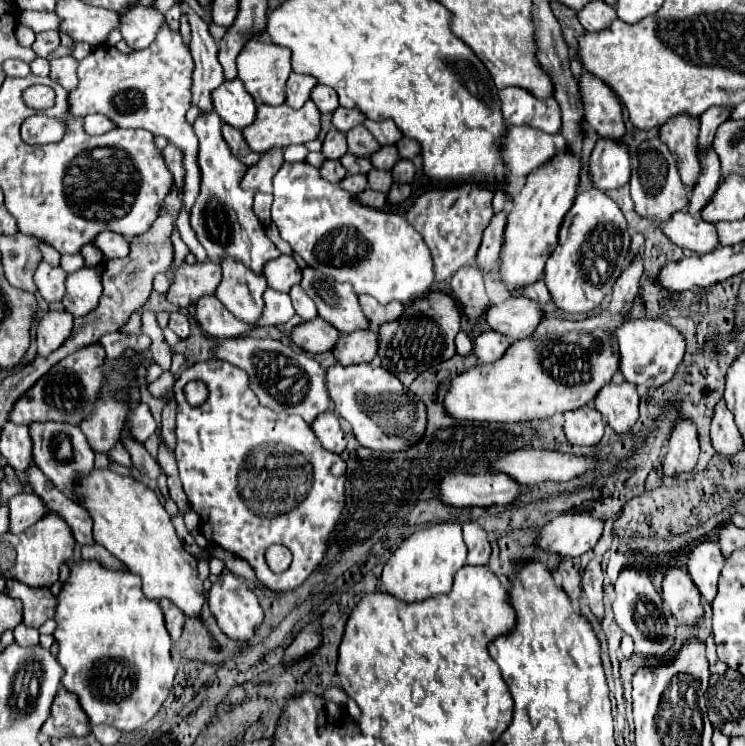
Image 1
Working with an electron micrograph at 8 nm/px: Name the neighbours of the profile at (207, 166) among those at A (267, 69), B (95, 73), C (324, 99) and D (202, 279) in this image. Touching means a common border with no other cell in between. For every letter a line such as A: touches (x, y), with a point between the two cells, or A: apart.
A: apart
B: touches (197, 166)
C: apart
D: touches (213, 261)

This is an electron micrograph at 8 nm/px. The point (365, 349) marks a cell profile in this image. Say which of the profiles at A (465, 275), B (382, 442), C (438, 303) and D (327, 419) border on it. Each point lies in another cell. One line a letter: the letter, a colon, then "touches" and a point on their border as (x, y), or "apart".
A: apart
B: touches (355, 364)
C: touches (378, 343)
D: apart

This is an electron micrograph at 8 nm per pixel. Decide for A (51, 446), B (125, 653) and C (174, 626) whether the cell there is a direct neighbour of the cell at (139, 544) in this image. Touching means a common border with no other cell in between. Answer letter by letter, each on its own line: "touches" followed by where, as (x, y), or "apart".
A: touches (75, 476)
B: touches (141, 585)
C: touches (173, 605)

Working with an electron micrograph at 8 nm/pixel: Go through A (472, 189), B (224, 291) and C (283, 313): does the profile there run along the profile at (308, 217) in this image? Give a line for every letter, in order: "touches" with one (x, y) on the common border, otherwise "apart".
A: touches (423, 242)
B: apart
C: apart

